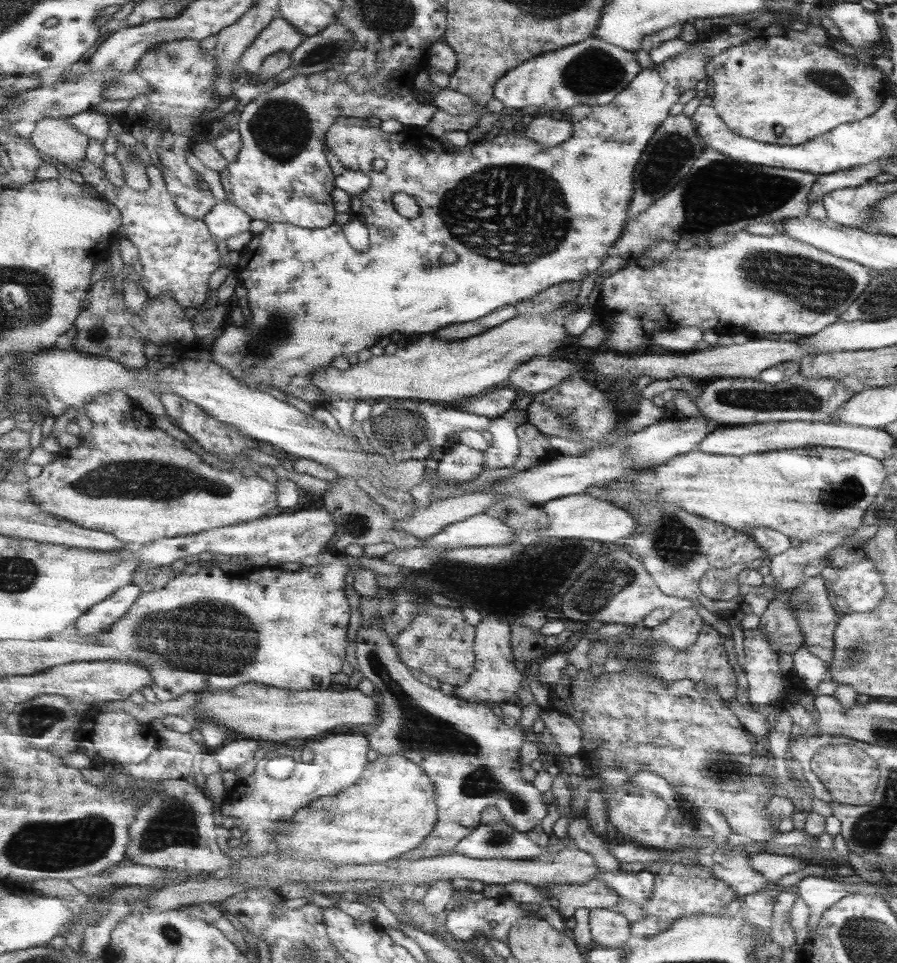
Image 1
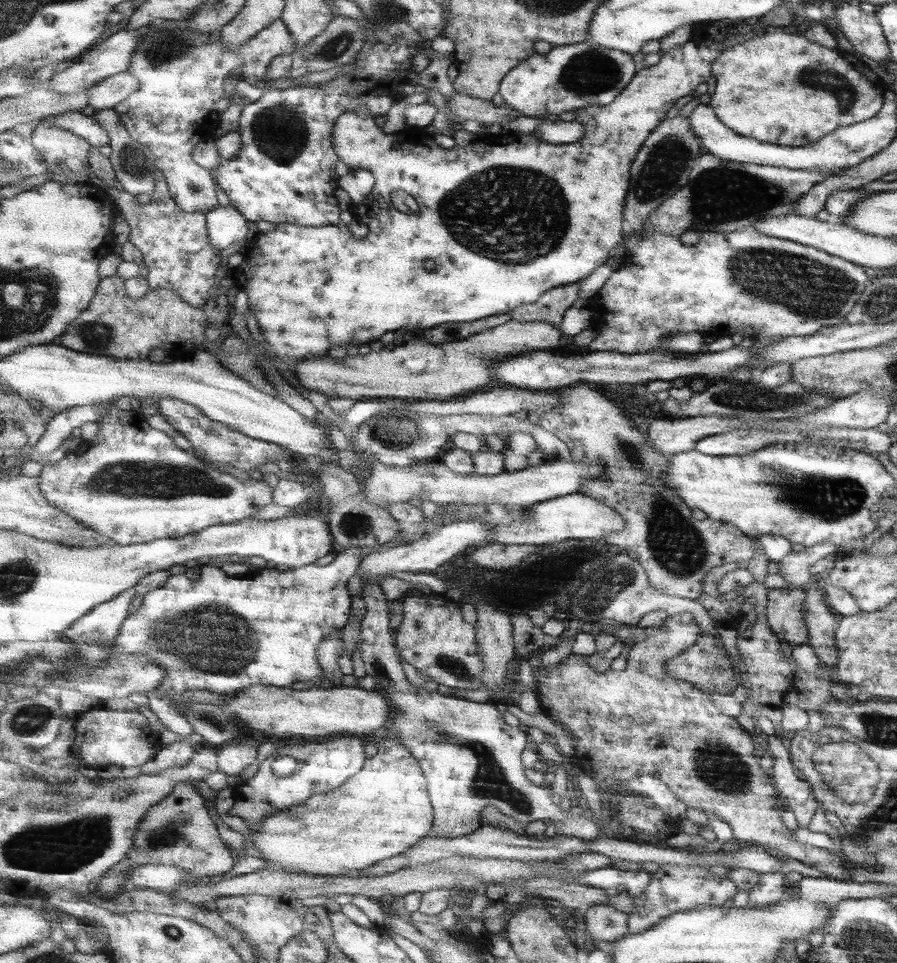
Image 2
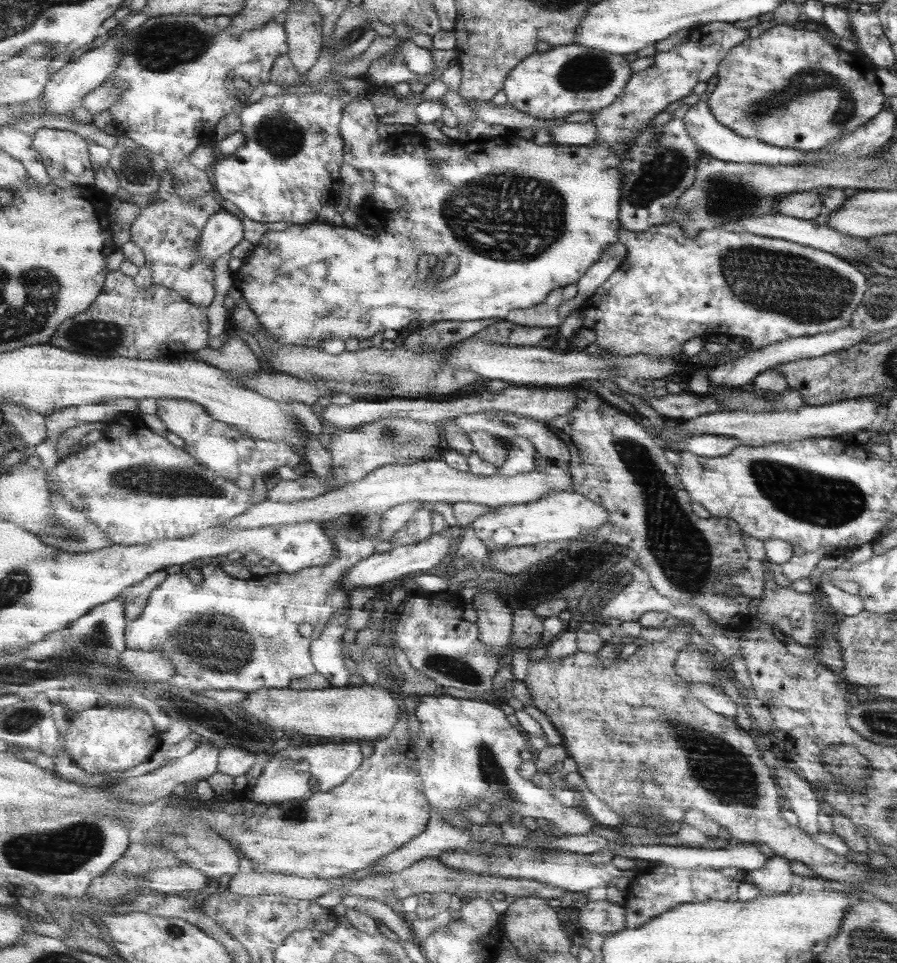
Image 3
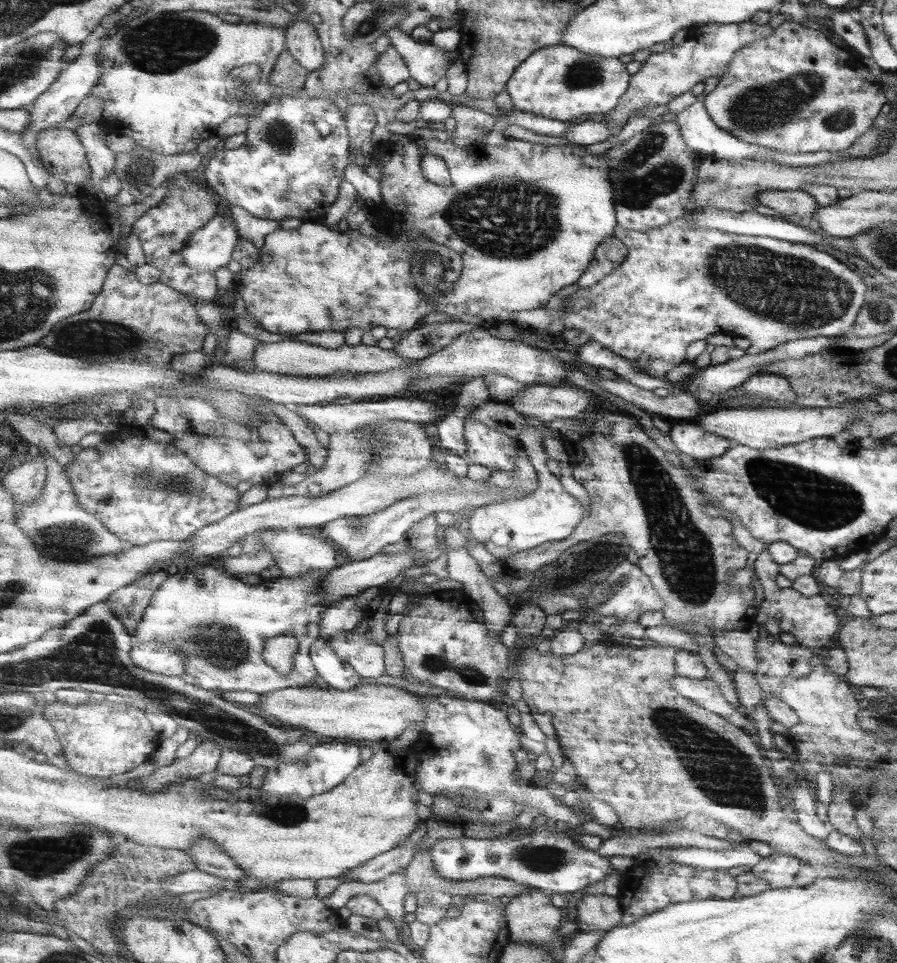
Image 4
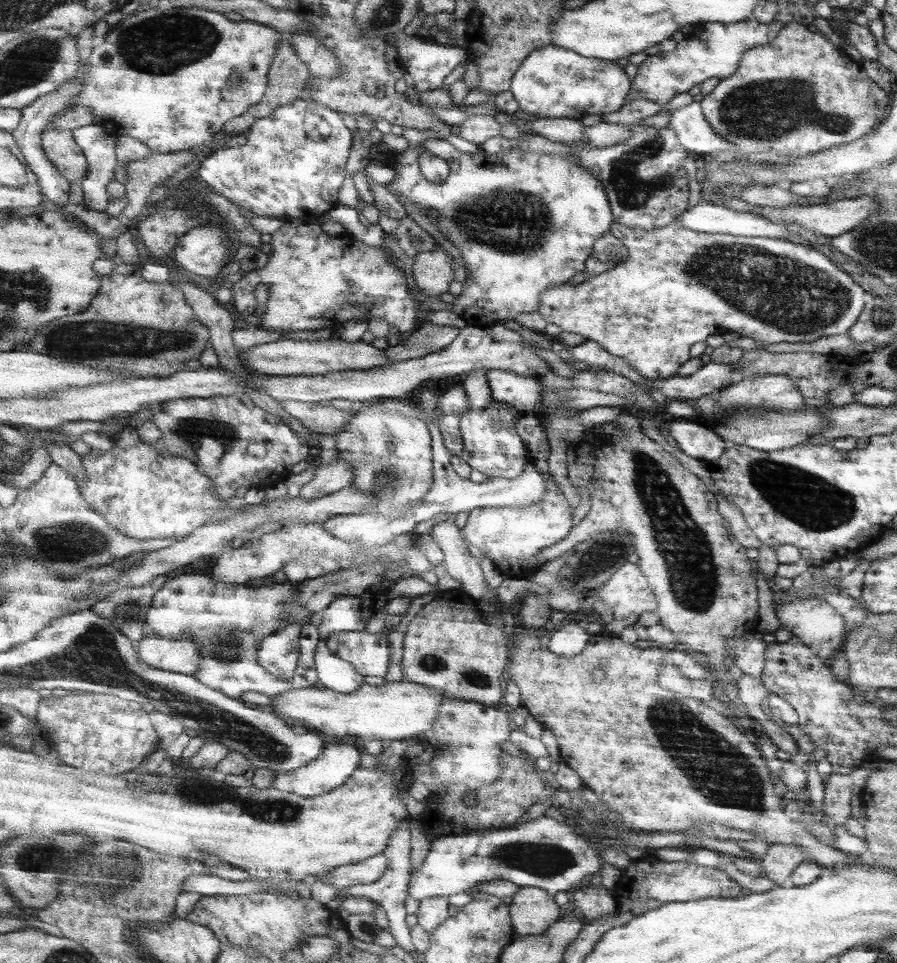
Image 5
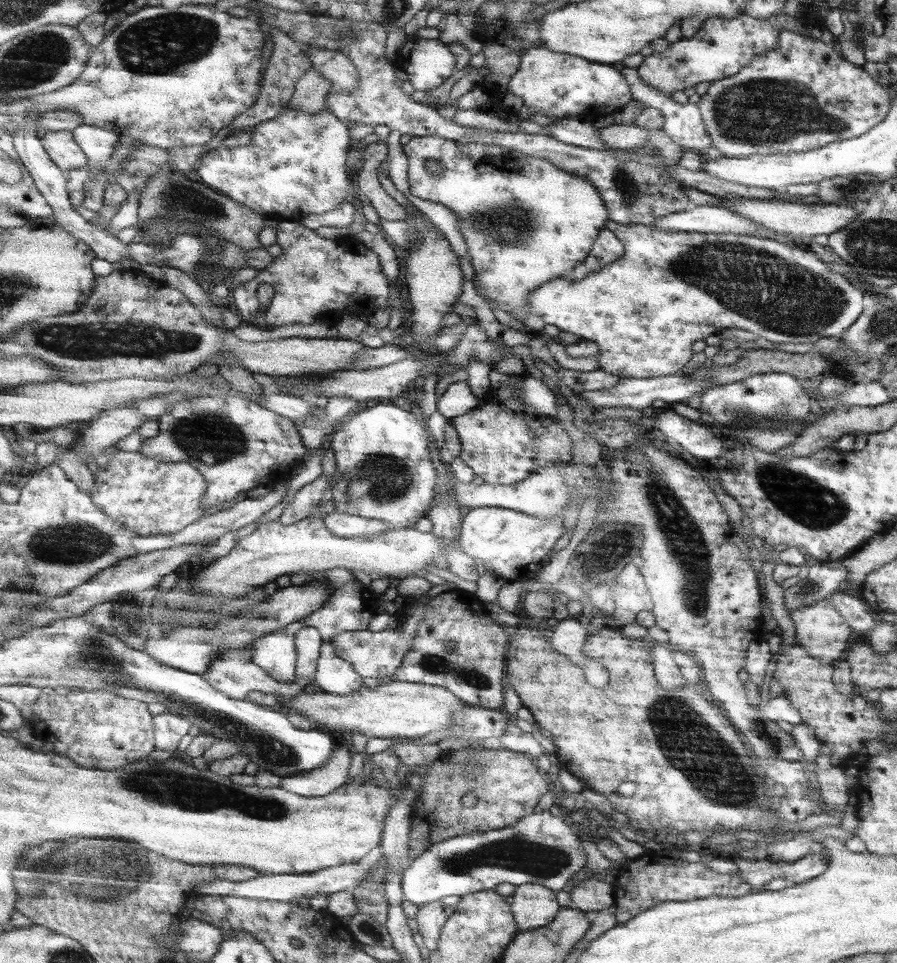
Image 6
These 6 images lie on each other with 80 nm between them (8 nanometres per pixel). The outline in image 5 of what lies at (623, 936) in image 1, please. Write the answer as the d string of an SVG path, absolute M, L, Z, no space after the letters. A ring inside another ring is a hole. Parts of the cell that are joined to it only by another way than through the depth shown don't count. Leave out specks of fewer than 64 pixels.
M594 881L584 890L575 891L574 900L573 906L579 908L586 924L608 916L616 918L620 913L614 893L603 887L599 881Z

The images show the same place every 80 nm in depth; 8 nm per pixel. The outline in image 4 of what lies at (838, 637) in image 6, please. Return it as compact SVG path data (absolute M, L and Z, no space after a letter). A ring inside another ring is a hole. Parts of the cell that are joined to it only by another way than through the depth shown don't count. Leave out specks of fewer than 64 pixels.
M767 549L757 556L753 566L764 592L764 600L760 604L756 618L758 625L762 625L767 620L777 620L781 632L791 634L801 647L812 649L814 653L819 655L831 645L836 644L835 636L841 622L839 622L836 608L830 604L824 593L805 597L791 587L777 587L775 576L779 574L779 564L773 562L773 557Z

